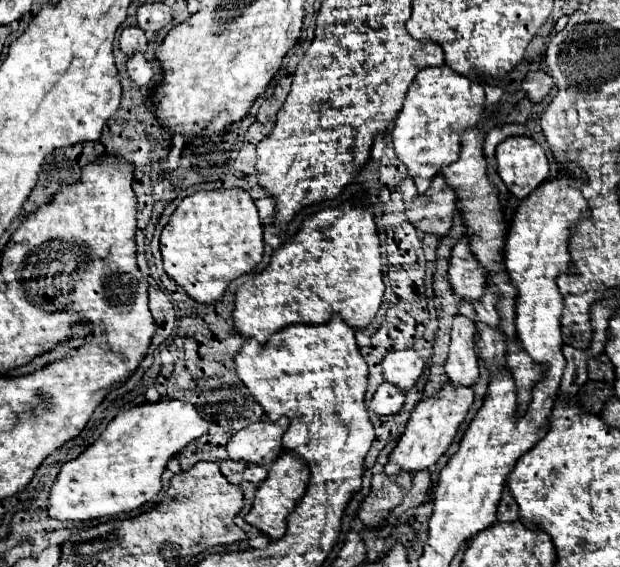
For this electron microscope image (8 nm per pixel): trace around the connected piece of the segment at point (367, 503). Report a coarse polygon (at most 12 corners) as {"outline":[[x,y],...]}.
{"outline":[[397,442],[385,446],[374,466],[370,493],[358,517],[378,527],[412,485],[410,473],[383,471]]}

